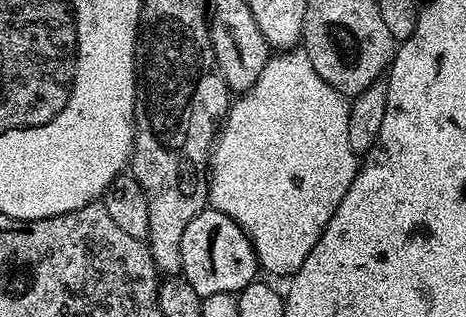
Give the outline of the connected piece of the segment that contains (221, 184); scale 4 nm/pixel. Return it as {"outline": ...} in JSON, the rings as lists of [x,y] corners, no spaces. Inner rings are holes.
{"outline":[[[285,49],[280,53],[270,54],[263,73],[259,73],[259,81],[244,93],[238,94],[232,100],[228,113],[220,124],[217,138],[213,144],[213,154],[209,156],[209,198],[208,206],[219,213],[227,213],[231,221],[235,221],[247,233],[251,245],[257,254],[257,261],[262,272],[270,271],[273,275],[292,276],[303,265],[307,253],[315,249],[319,237],[323,237],[323,229],[327,229],[327,221],[339,209],[339,201],[351,189],[351,181],[357,175],[359,155],[351,149],[351,141],[347,137],[347,117],[349,116],[349,103],[346,96],[340,95],[319,73],[315,73],[315,65],[311,65],[311,57],[304,49]]]}

